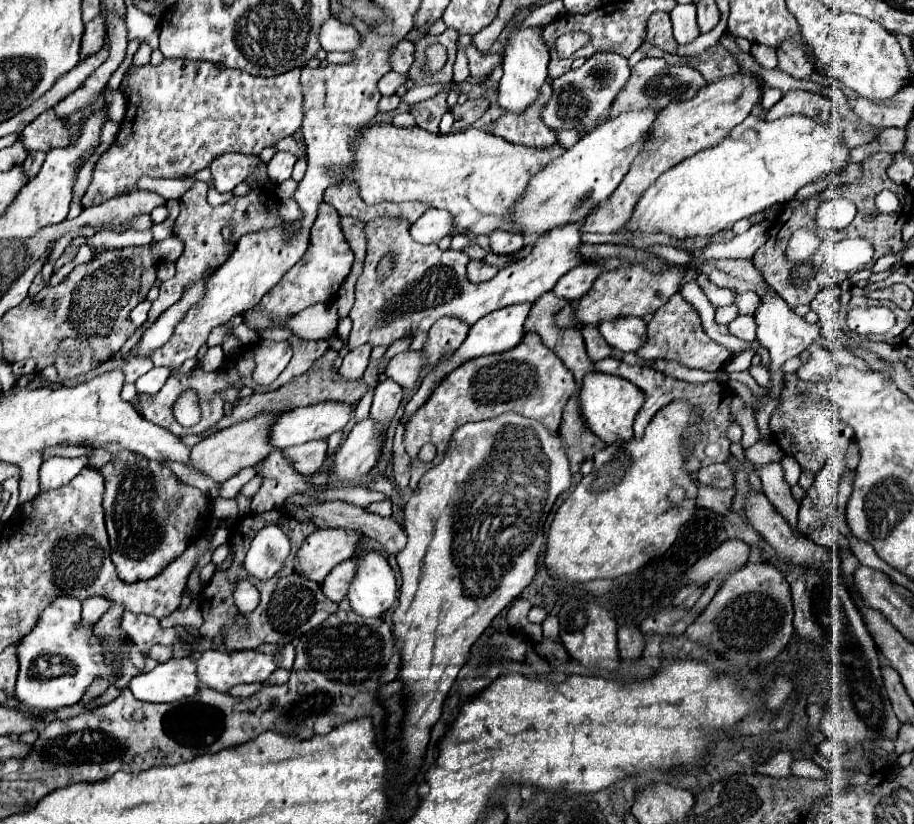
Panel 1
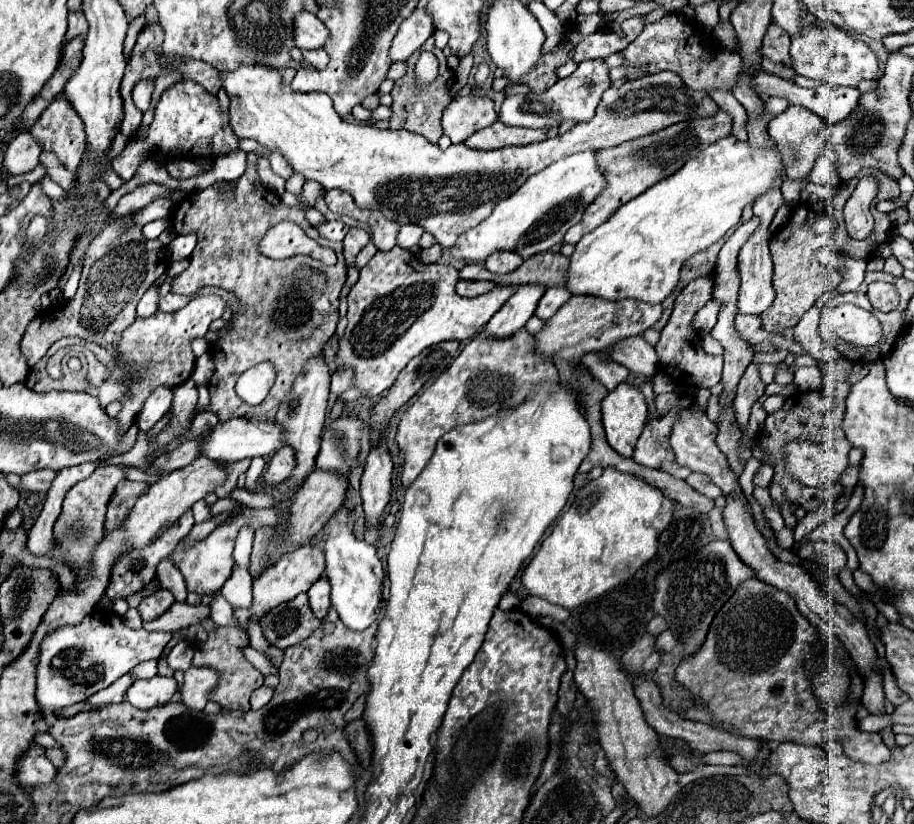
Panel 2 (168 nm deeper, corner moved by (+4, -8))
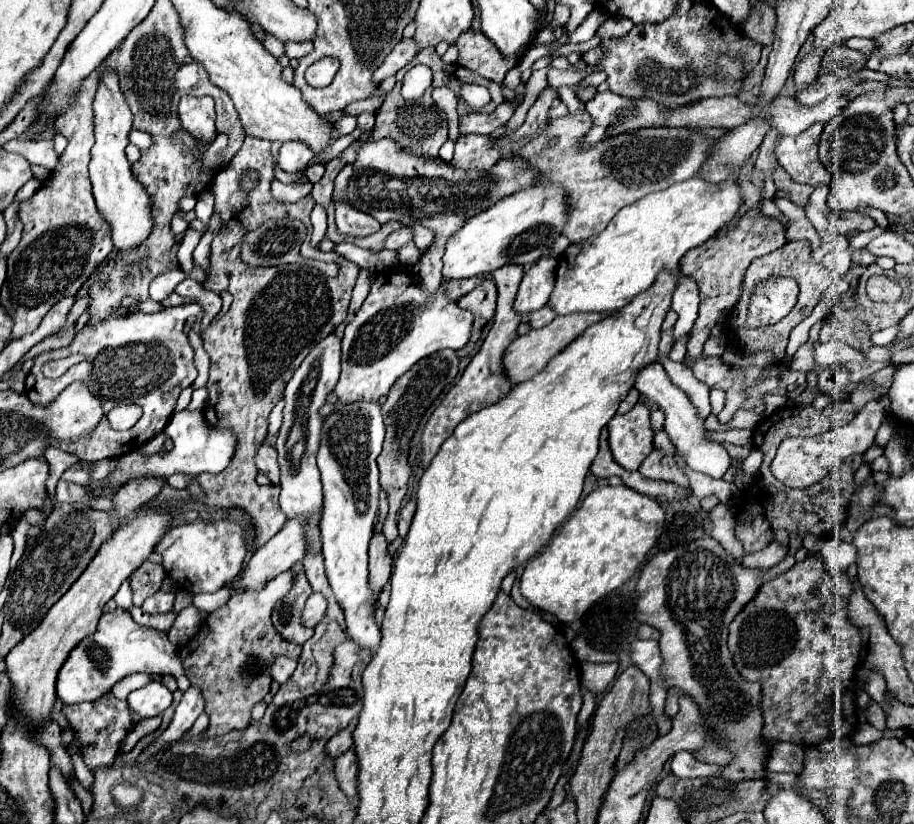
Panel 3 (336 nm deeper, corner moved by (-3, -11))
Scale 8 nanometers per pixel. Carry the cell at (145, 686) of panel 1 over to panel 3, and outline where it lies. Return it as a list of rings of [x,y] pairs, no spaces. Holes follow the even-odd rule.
[[[149,682],[147,686],[131,692],[127,696],[129,708],[139,718],[153,718],[171,706],[173,694],[161,682]]]

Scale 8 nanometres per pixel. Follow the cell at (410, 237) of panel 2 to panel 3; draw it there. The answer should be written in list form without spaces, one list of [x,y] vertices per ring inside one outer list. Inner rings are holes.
[[[405,226],[405,228],[399,228],[399,230],[395,230],[395,232],[391,232],[387,238],[385,238],[385,248],[387,250],[397,250],[397,248],[401,248],[403,244],[407,244],[407,242],[411,242],[413,240],[413,236],[411,236],[411,230]]]

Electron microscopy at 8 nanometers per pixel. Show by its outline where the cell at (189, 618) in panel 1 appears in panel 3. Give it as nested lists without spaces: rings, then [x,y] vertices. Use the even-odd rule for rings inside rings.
[[[123,608],[115,612],[105,612],[99,620],[97,632],[87,636],[67,658],[59,672],[57,680],[57,696],[63,704],[77,704],[77,702],[93,702],[107,694],[115,682],[121,678],[145,672],[145,674],[171,674],[177,678],[177,685],[181,692],[187,692],[189,682],[183,674],[183,666],[179,666],[177,648],[169,642],[167,634],[161,630],[153,630],[147,626],[139,626],[133,622],[131,614]]]

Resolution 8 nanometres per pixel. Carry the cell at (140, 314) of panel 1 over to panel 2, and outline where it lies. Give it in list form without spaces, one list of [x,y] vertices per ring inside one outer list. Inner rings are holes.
[[[152,285],[152,287],[144,293],[144,297],[140,299],[140,303],[138,303],[138,307],[136,307],[136,317],[138,317],[138,319],[148,319],[150,315],[156,313],[156,309],[158,309],[158,295],[156,295],[156,287]]]

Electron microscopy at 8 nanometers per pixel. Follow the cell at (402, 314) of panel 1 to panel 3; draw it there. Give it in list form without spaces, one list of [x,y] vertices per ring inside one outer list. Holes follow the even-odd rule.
[[[403,270],[379,272],[363,306],[345,326],[341,378],[333,394],[339,402],[377,402],[417,360],[445,348],[463,348],[471,336],[471,322],[473,314],[449,302],[443,288],[437,290],[435,298],[423,298],[413,274]]]

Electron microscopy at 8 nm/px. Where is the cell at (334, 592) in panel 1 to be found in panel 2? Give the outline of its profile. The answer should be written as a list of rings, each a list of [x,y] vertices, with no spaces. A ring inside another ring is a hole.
[[[320,577],[308,591],[308,597],[310,597],[310,607],[314,611],[314,615],[318,619],[324,619],[328,609],[330,609],[330,581],[328,577]]]

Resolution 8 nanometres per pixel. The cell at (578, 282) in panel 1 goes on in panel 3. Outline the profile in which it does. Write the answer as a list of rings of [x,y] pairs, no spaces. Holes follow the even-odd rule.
[[[543,306],[541,310],[535,310],[535,312],[529,314],[529,326],[531,326],[531,328],[543,328],[543,326],[547,326],[553,318],[555,318],[553,310],[547,308],[547,306]]]

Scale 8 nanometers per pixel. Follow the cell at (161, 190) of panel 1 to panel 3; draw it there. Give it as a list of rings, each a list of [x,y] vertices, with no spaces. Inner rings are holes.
[[[13,138],[3,144],[3,150],[21,154],[27,158],[29,164],[41,164],[47,170],[55,170],[59,154],[55,152],[53,140],[23,140],[23,138]]]

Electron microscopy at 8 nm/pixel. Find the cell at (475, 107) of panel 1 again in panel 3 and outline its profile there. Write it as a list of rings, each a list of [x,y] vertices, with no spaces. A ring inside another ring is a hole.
[[[503,102],[497,106],[493,114],[481,114],[481,112],[471,112],[459,120],[459,130],[461,136],[467,134],[491,134],[495,128],[505,126],[505,122],[513,116],[515,106],[511,102]]]

